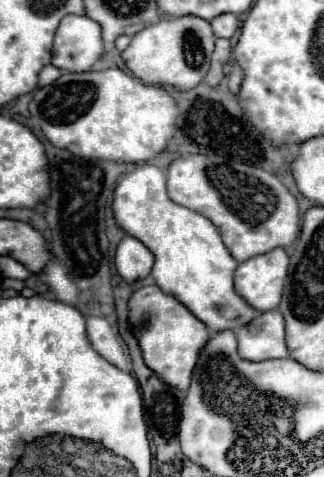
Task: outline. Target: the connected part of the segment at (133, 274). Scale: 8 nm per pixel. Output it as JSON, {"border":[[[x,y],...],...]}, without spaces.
{"border":[[[132,235],[120,241],[116,249],[116,269],[124,281],[128,283],[142,281],[150,275],[152,267],[154,267],[154,255],[142,241],[138,241]]]}

